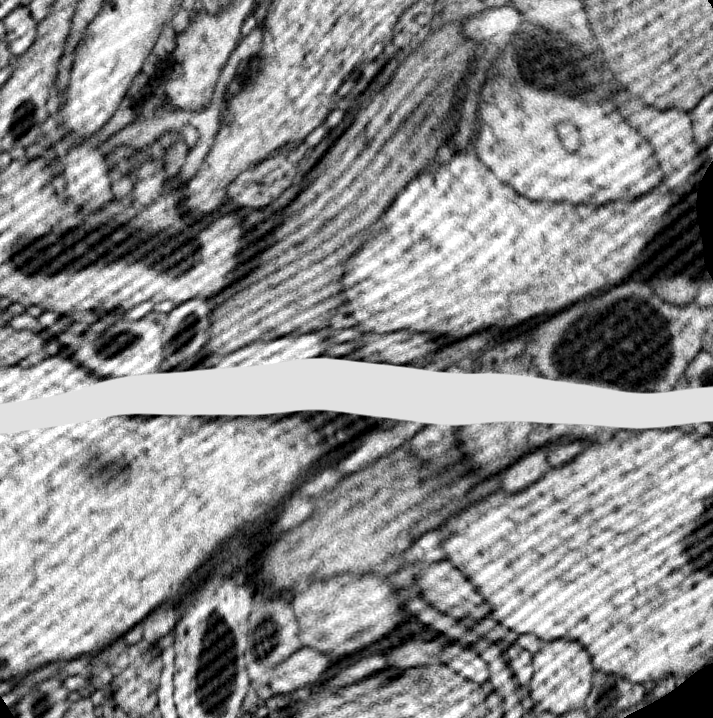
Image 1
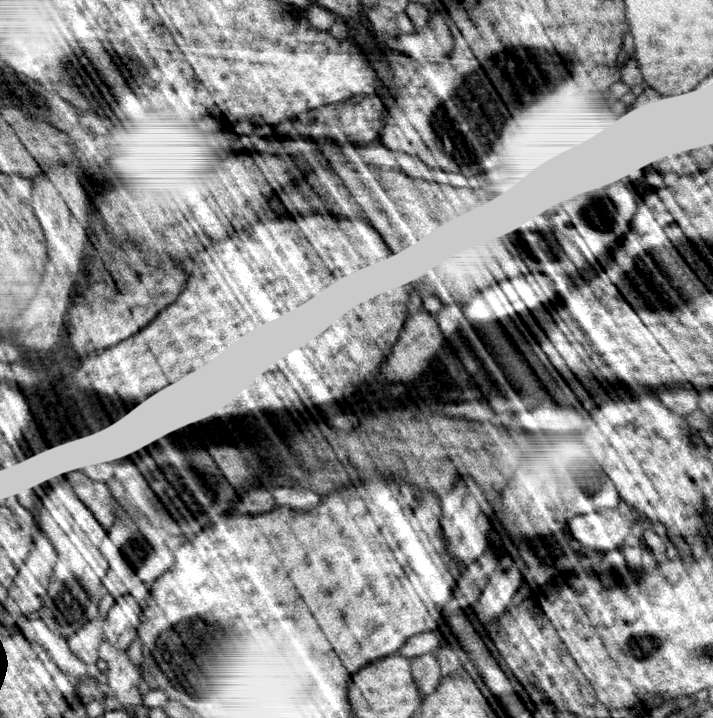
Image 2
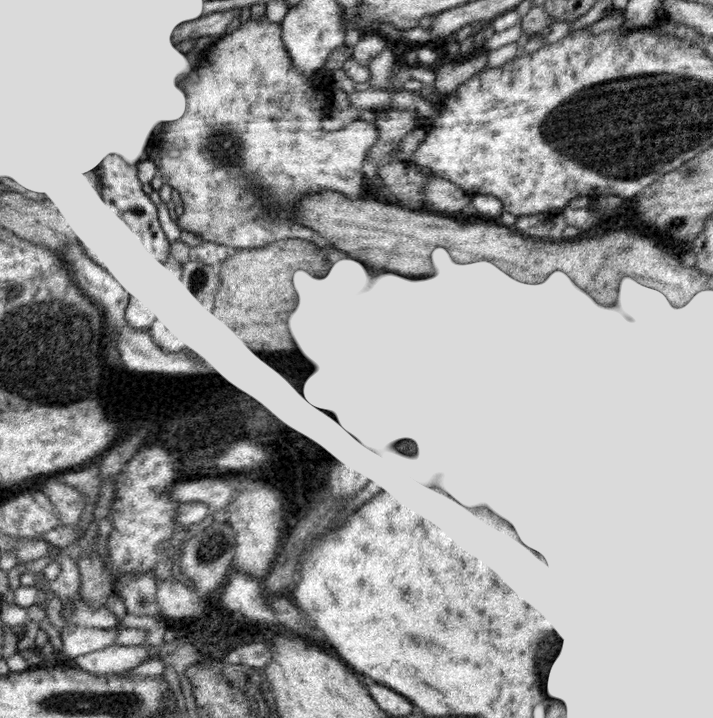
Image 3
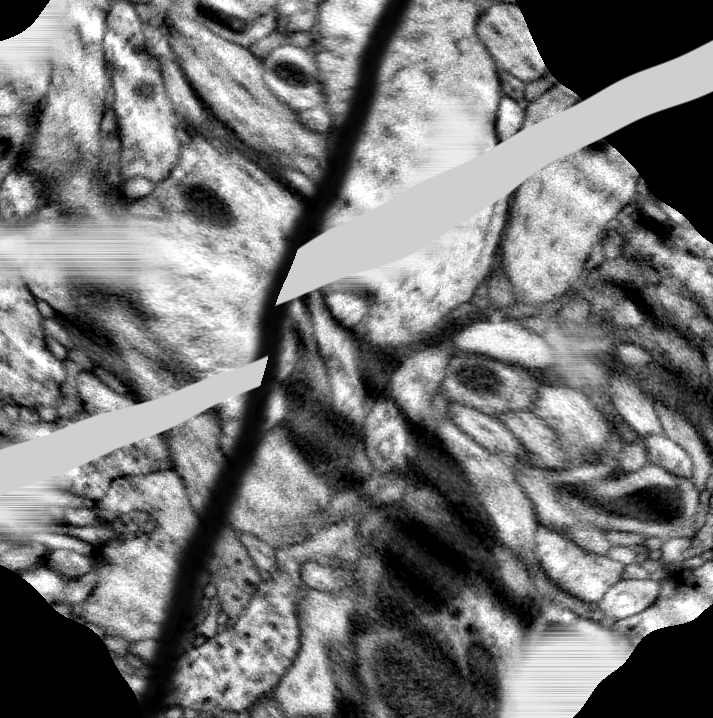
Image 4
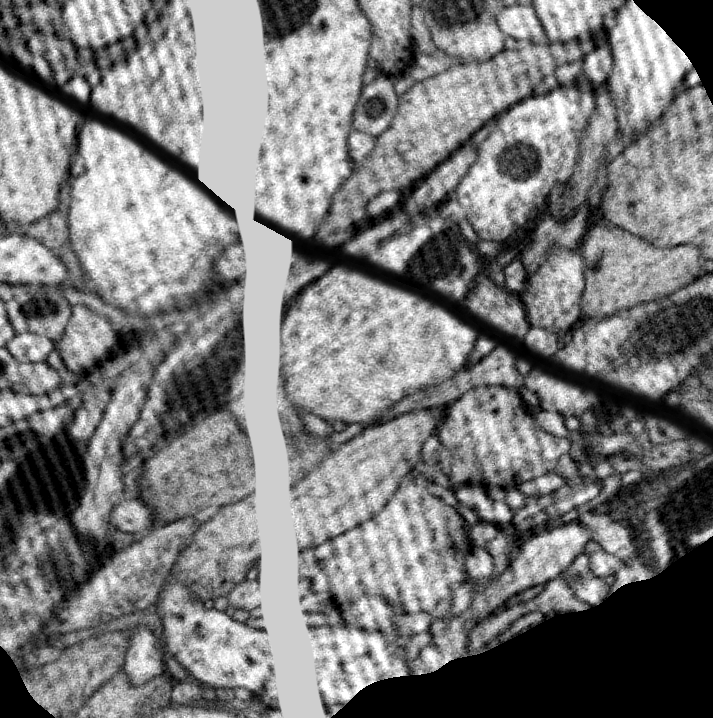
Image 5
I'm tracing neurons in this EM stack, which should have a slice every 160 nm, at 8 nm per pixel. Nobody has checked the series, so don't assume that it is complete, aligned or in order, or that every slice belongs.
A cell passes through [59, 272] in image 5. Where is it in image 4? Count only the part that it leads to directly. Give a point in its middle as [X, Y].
[511, 343]

